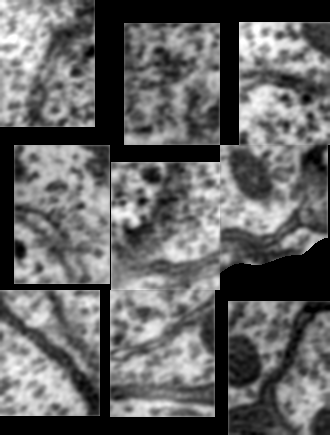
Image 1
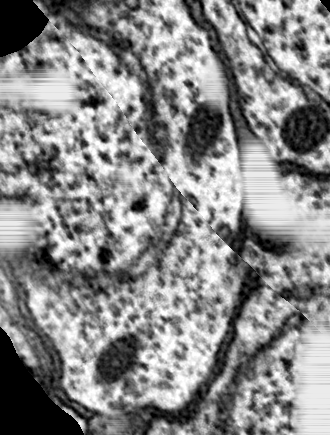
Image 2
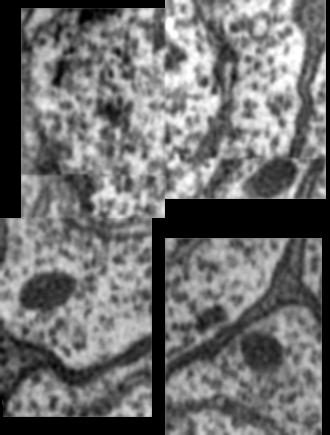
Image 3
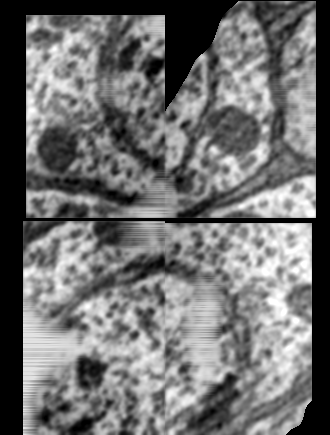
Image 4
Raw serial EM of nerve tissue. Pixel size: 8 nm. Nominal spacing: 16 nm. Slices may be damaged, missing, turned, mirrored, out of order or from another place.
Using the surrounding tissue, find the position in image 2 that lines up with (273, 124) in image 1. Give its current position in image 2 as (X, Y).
(122, 126)

